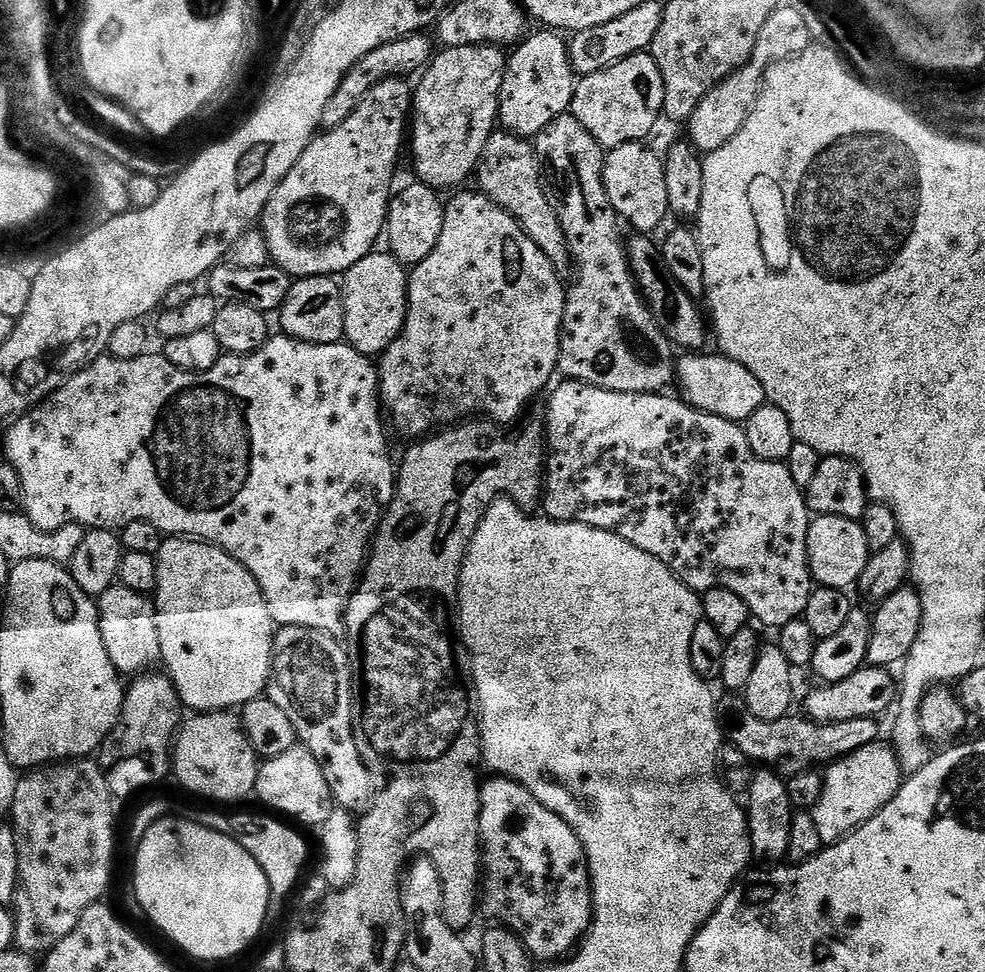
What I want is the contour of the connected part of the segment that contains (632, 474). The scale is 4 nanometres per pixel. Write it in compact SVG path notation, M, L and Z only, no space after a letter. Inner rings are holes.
M565 379L560 383L564 384L551 389L553 392L548 400L548 413L544 416L544 432L548 435L548 444L546 440L546 463L542 468L542 512L547 519L594 526L610 530L618 534L618 538L626 538L630 546L638 546L638 550L654 554L658 562L666 565L687 588L691 588L697 594L715 588L734 590L734 594L738 594L738 598L746 602L749 613L755 619L757 616L772 630L779 630L786 626L786 622L803 617L806 602L814 587L812 571L808 568L806 546L810 513L808 503L804 501L802 488L795 484L787 463L758 458L750 450L750 442L746 442L746 434L737 421L706 414L685 404L675 395L672 397L659 392L615 392L596 388L593 384L584 384L581 380Z

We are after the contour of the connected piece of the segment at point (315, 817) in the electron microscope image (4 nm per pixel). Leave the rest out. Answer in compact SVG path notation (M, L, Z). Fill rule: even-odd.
M299 742L290 750L286 750L286 754L269 756L259 765L254 796L268 807L265 809L281 817L291 818L297 825L322 826L334 811L328 779L326 774L322 774L322 766L318 766L318 758L314 758L314 754L310 754L310 750Z

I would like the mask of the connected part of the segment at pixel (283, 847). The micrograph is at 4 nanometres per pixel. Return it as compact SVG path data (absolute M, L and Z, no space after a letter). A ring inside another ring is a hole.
M208 812L202 816L202 820L215 832L234 838L234 842L241 844L254 858L254 862L262 866L262 874L266 874L266 882L270 886L268 920L274 922L284 910L286 912L286 901L301 883L300 875L303 874L304 863L308 860L308 844L295 832L297 829L291 823L272 814L264 815L268 816L251 816L248 812L236 812L233 816L227 816L224 812Z

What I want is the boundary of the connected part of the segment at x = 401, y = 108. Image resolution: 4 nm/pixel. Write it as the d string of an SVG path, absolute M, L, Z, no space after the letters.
M400 78L390 80L381 80L380 83L374 85L361 98L360 103L352 113L348 115L340 124L329 127L328 133L317 135L306 146L306 150L298 158L295 166L288 171L286 178L282 178L282 182L274 190L274 194L266 202L264 214L260 217L258 224L262 229L266 238L266 246L270 250L270 261L277 268L284 271L287 276L293 278L303 278L306 276L330 276L333 278L339 277L341 274L348 271L350 266L354 266L354 262L358 262L362 258L368 256L369 252L377 247L376 239L381 239L382 233L386 228L388 218L388 202L392 188L392 175L396 172L396 159L400 156L400 147L405 147L406 144L406 117L409 115L412 106L412 97L414 95L413 85L405 82Z

